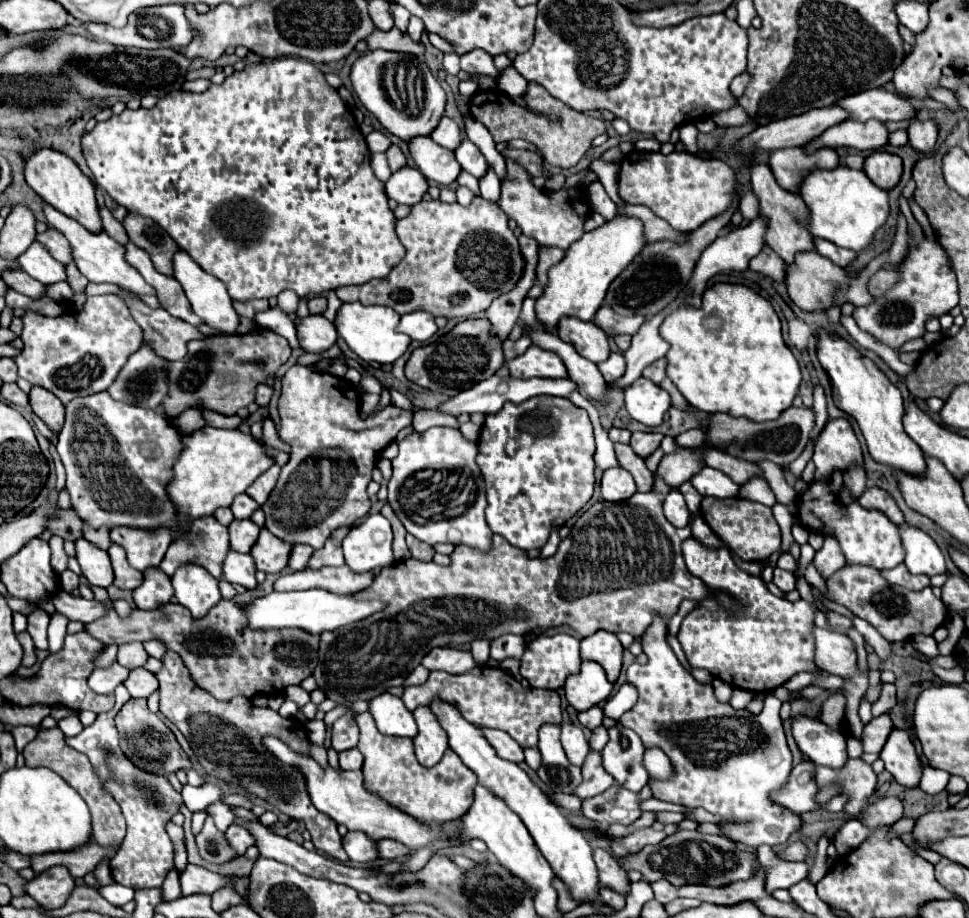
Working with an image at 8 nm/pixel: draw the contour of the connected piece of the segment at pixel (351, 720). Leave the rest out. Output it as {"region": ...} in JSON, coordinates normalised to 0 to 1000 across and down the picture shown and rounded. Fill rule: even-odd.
{"region":[[[362,778],[352,780],[344,789],[342,800],[344,800],[344,815],[348,819],[356,819],[356,817],[366,815],[368,813],[368,806],[370,806],[370,793],[368,793],[366,780],[362,780]]]}

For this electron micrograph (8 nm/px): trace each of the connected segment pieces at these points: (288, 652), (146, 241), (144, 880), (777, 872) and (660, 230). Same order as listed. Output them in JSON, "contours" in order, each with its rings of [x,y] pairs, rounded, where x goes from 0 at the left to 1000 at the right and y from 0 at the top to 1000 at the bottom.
{"contours":[[[[86,626],[82,627],[82,632],[94,641],[98,654],[110,661],[110,669],[106,673],[88,682],[94,693],[106,702],[121,704],[137,697],[166,697],[174,708],[181,708],[187,715],[195,728],[195,734],[199,736],[199,743],[224,763],[238,763],[243,758],[261,760],[265,756],[292,756],[296,747],[309,747],[317,736],[323,734],[327,725],[327,691],[319,691],[309,684],[259,686],[247,656],[228,654],[212,673],[205,675],[199,675],[195,664],[187,662],[187,658],[170,658],[162,664],[139,662],[131,673],[123,673],[109,642],[94,638]]],[[[133,231],[127,240],[127,246],[129,246],[133,261],[156,279],[160,292],[166,298],[176,301],[179,298],[179,275],[183,275],[185,270],[179,264],[179,259],[162,242],[141,231]]],[[[127,745],[119,752],[119,756],[121,756],[121,765],[119,765],[117,773],[102,778],[98,784],[98,793],[88,793],[82,802],[69,804],[67,808],[69,808],[69,813],[73,813],[90,824],[98,824],[98,837],[100,837],[104,850],[108,852],[110,863],[115,863],[119,867],[119,871],[123,874],[127,889],[131,893],[131,911],[127,915],[121,932],[115,937],[117,959],[127,965],[133,965],[137,969],[164,967],[168,963],[168,959],[172,956],[174,948],[179,948],[179,943],[181,943],[179,917],[176,917],[174,908],[170,906],[170,895],[176,893],[176,889],[185,882],[189,871],[187,871],[187,865],[183,865],[176,858],[176,854],[170,845],[158,845],[154,841],[146,841],[135,828],[129,828],[129,824],[123,815],[119,780],[123,776],[123,771],[135,758]]],[[[785,919],[785,922],[781,924],[781,928],[783,928],[783,939],[789,941],[792,948],[794,948],[792,963],[789,963],[789,967],[794,967],[794,972],[802,969],[804,965],[816,967],[818,963],[831,959],[833,952],[835,952],[835,943],[833,943],[831,939],[827,939],[827,941],[808,939],[808,937],[802,935],[802,930],[798,928],[796,922]]],[[[643,222],[637,233],[641,231],[641,235],[653,235],[659,237],[664,242],[664,255],[668,259],[668,264],[678,264],[678,261],[697,261],[697,264],[705,264],[707,255],[699,253],[695,248],[690,248],[690,244],[686,244],[686,240],[678,237],[674,231],[670,231],[670,227],[666,224],[653,224],[653,222]]]]}

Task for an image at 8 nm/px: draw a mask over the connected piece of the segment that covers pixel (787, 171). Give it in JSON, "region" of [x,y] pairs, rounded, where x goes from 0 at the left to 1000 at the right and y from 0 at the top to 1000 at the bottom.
{"region":[[[810,161],[794,166],[794,183],[800,190],[800,196],[816,209],[825,207],[827,196],[835,185],[845,183],[864,183],[866,170],[860,161],[845,161],[841,166],[831,166],[829,161]]]}

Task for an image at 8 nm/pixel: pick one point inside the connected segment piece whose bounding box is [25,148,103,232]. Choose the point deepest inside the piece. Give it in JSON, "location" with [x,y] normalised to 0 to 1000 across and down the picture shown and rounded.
{"location":[57,193]}

